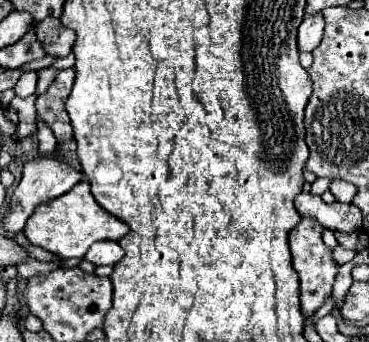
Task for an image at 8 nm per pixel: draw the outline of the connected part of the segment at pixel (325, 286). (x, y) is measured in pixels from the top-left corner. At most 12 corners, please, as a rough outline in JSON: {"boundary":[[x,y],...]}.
{"boundary":[[310,217],[288,235],[302,313],[332,293],[338,265]]}

